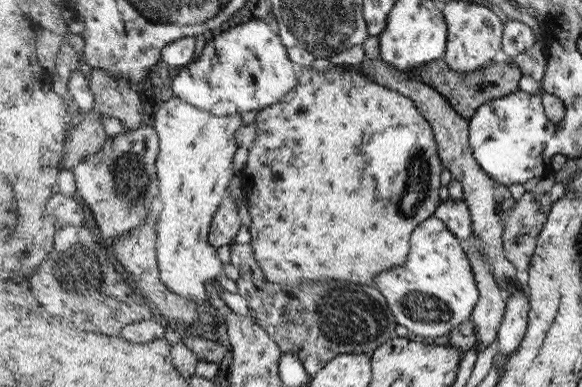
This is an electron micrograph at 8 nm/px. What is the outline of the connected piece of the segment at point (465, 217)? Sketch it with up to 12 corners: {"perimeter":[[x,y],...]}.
{"perimeter":[[449,198],[437,217],[464,241],[473,219],[463,199]]}

